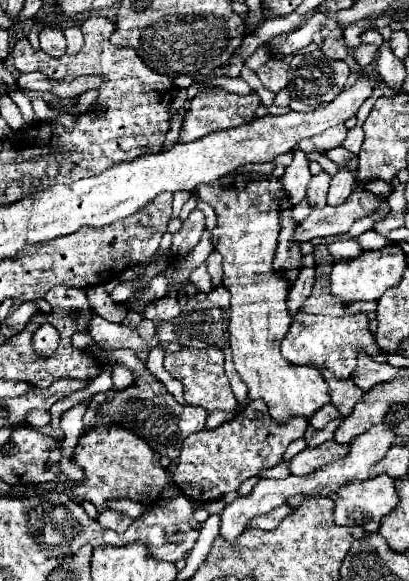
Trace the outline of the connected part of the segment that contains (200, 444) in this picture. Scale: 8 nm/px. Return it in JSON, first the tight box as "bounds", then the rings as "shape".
{"bounds":[173,400,307,502],"shape":[[[253,400],[237,418],[217,426],[215,430],[201,430],[187,436],[173,480],[181,494],[191,502],[217,500],[223,494],[237,490],[247,478],[257,476],[261,470],[277,466],[287,446],[293,440],[303,438],[305,428],[307,420],[301,418],[289,420],[289,424],[273,424],[273,420],[269,420],[265,402]]]}

